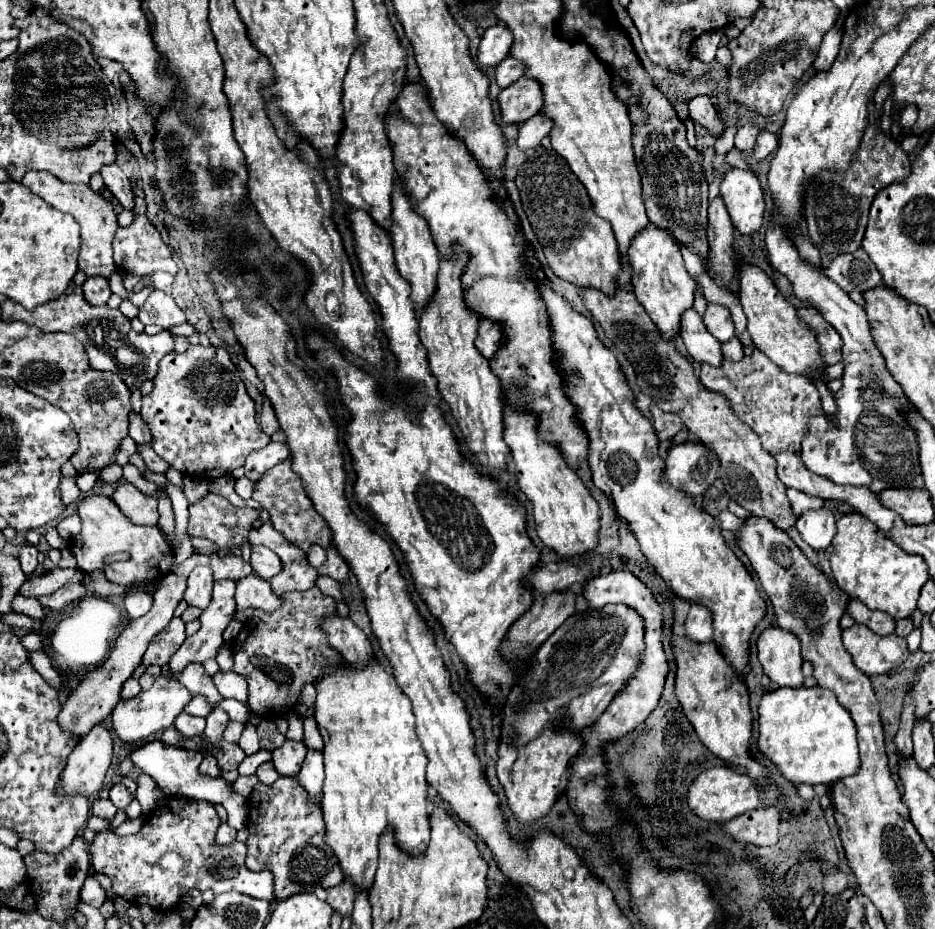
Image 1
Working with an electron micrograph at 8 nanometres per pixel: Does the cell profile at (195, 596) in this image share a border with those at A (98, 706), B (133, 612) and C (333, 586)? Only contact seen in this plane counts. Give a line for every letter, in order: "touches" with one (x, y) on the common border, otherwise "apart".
A: touches (184, 588)
B: apart
C: apart

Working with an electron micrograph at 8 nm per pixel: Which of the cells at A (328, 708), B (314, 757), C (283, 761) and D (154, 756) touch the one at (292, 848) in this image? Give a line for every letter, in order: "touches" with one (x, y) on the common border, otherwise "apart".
A: touches (328, 844)
B: touches (306, 791)
C: touches (288, 776)
D: touches (247, 813)

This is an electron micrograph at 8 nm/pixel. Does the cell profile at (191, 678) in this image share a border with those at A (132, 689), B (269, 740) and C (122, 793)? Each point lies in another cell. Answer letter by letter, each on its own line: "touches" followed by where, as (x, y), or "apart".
A: apart
B: apart
C: apart

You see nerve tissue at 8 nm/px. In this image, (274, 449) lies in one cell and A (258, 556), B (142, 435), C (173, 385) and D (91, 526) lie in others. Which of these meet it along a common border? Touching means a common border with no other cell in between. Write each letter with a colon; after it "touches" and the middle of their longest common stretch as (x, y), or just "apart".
A: apart
B: apart
C: touches (254, 450)
D: apart

